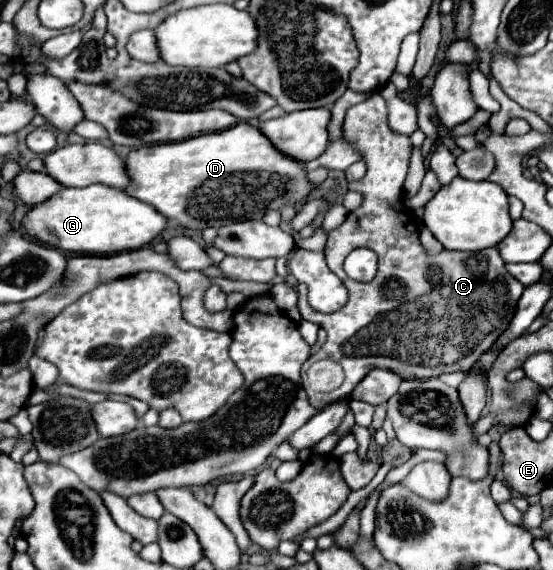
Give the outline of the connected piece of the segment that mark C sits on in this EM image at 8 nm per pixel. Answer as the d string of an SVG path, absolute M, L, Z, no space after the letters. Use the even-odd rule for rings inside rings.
M373 92L367 100L347 110L343 130L345 130L345 138L361 150L361 156L367 164L367 174L359 182L349 184L349 190L363 194L363 204L357 210L349 212L347 220L339 228L327 232L327 244L325 244L327 266L331 272L335 272L341 278L341 282L349 292L349 298L347 304L337 312L323 314L323 312L315 312L309 306L306 284L299 283L297 286L297 306L303 320L315 322L327 332L327 342L323 344L323 348L317 354L313 354L301 367L301 386L309 394L309 404L313 404L317 410L333 400L349 396L353 388L361 382L361 378L373 368L389 370L397 374L401 380L435 378L447 372L463 372L471 368L473 362L477 362L481 354L509 326L515 314L517 300L521 298L525 288L505 270L505 262L501 260L497 248L485 248L477 252L443 250L437 256L425 254L419 242L417 226L413 222L415 220L413 212L403 204L403 182L407 176L413 146L409 136L397 134L389 128L387 104L379 92ZM355 248L369 248L379 256L379 270L371 282L351 280L343 272L343 260Z

